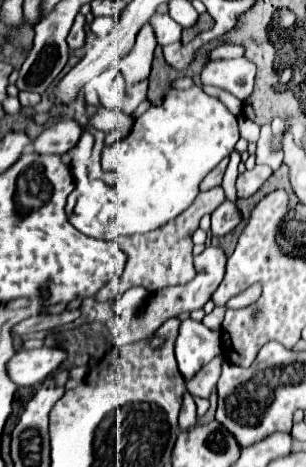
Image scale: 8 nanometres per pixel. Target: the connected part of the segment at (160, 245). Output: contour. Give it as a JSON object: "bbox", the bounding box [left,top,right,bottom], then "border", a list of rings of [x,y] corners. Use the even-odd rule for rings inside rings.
{"bbox":[115,186,225,294],"border":[[[217,186],[209,192],[201,192],[197,196],[197,200],[185,212],[181,212],[181,216],[169,220],[161,228],[147,232],[147,234],[141,234],[141,236],[117,238],[115,242],[127,254],[127,264],[125,264],[125,270],[119,278],[119,288],[115,292],[121,294],[131,286],[143,286],[149,292],[157,292],[157,290],[163,290],[169,286],[179,286],[179,284],[191,282],[195,278],[193,254],[191,254],[191,248],[193,248],[191,234],[199,228],[199,220],[205,214],[211,214],[223,202],[225,202],[225,192],[221,186]]]}

